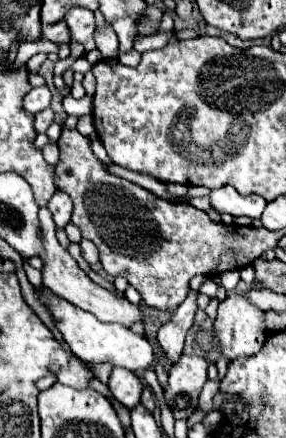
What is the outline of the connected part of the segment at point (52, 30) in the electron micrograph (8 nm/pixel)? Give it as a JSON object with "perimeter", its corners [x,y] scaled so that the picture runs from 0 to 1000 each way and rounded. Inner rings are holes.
{"perimeter":[[[206,48],[192,57],[157,57],[150,84],[171,89],[171,94],[185,94],[185,98],[241,98],[248,94],[241,62],[227,57],[227,48]]]}

